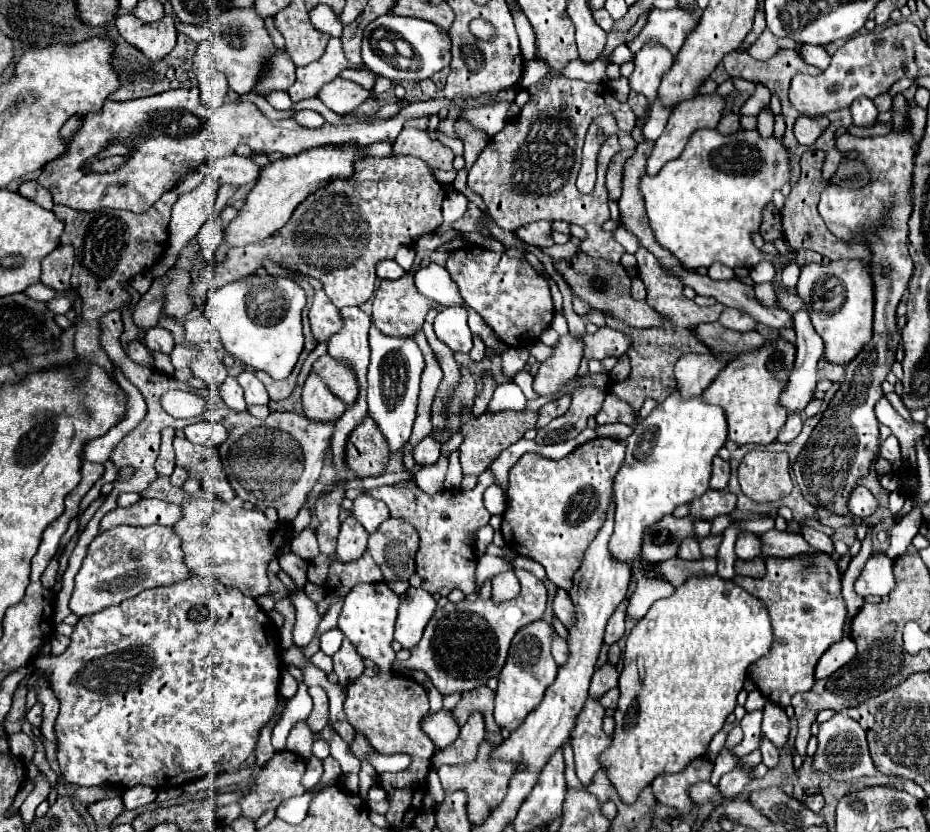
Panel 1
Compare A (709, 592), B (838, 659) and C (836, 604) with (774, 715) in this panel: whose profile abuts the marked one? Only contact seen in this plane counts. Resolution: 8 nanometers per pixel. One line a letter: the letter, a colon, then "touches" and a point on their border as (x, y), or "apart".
A: apart
B: apart
C: touches (776, 703)

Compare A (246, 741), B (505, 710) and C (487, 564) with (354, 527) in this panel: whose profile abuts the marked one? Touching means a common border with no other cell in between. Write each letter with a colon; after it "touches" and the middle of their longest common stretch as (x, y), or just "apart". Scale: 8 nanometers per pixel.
A: apart
B: apart
C: apart

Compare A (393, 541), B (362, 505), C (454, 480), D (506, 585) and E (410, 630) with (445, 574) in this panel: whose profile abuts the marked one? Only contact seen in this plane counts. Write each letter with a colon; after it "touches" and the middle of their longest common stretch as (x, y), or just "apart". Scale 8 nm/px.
A: touches (418, 535)
B: touches (381, 500)
C: touches (451, 489)
D: apart
E: touches (426, 590)

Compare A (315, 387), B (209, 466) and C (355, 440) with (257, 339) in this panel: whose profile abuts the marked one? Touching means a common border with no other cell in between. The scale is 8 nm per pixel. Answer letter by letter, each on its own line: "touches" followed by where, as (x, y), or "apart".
A: apart
B: apart
C: apart

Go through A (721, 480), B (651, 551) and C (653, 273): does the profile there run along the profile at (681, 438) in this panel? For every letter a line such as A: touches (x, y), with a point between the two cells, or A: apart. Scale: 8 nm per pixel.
A: touches (711, 471)
B: touches (644, 534)
C: touches (668, 394)

